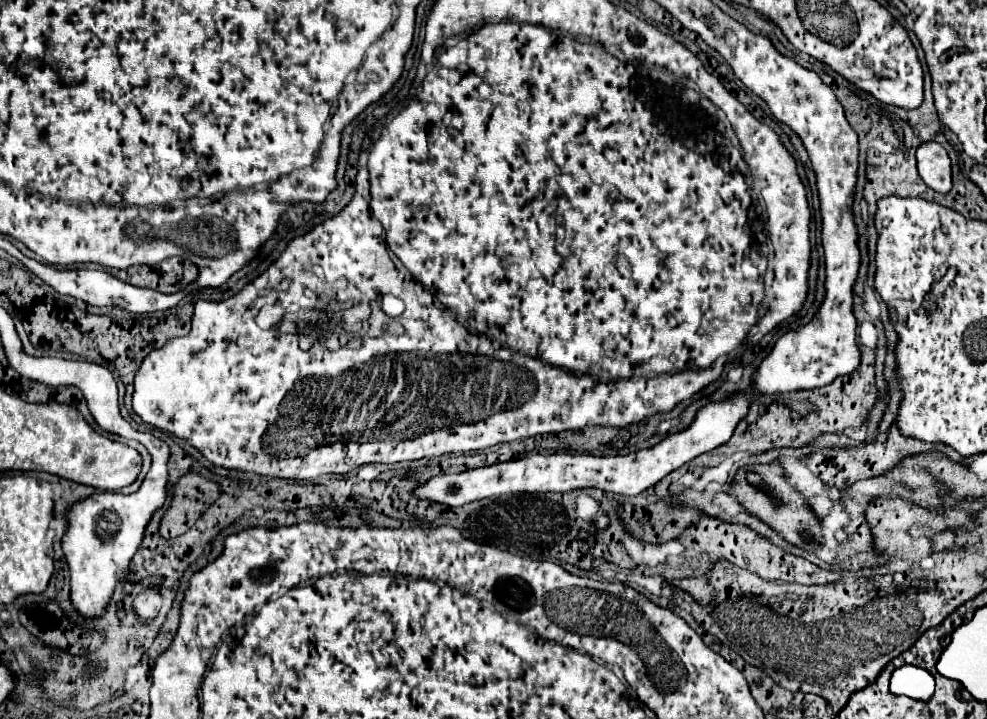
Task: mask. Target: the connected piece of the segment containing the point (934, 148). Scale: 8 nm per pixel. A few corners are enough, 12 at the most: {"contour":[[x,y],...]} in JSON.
{"contour":[[937,142],[917,148],[921,180],[935,192],[953,188],[951,160]]}

